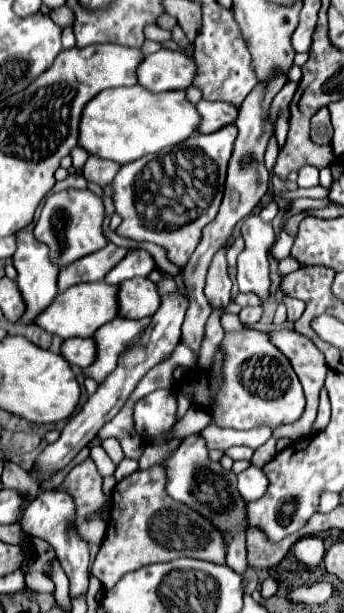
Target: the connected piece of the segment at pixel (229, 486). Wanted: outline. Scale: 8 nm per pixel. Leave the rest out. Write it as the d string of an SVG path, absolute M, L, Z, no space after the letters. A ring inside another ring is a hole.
M190 434L180 440L180 444L166 456L162 462L162 468L166 470L166 492L186 504L188 508L200 512L214 528L220 530L224 536L226 546L230 546L232 536L236 532L242 532L248 528L248 518L246 518L246 506L248 502L236 492L236 480L238 476L232 470L222 468L220 462L212 462L208 456L208 446L202 434Z

